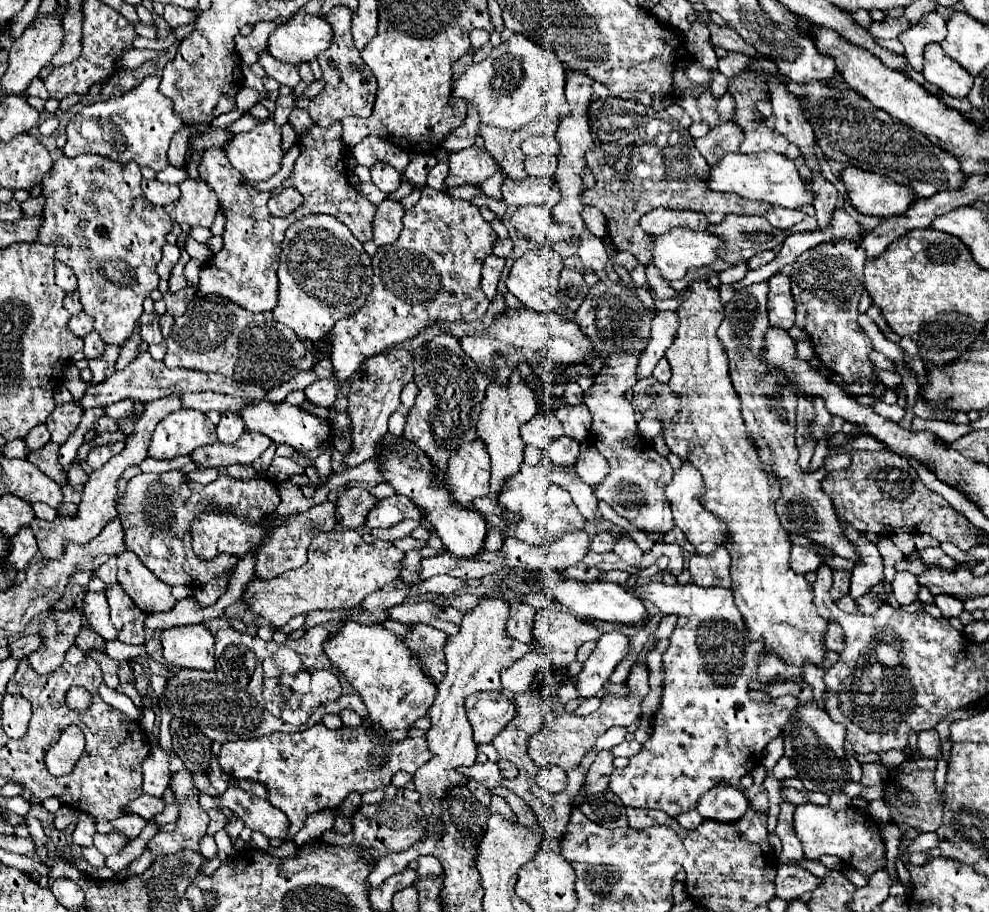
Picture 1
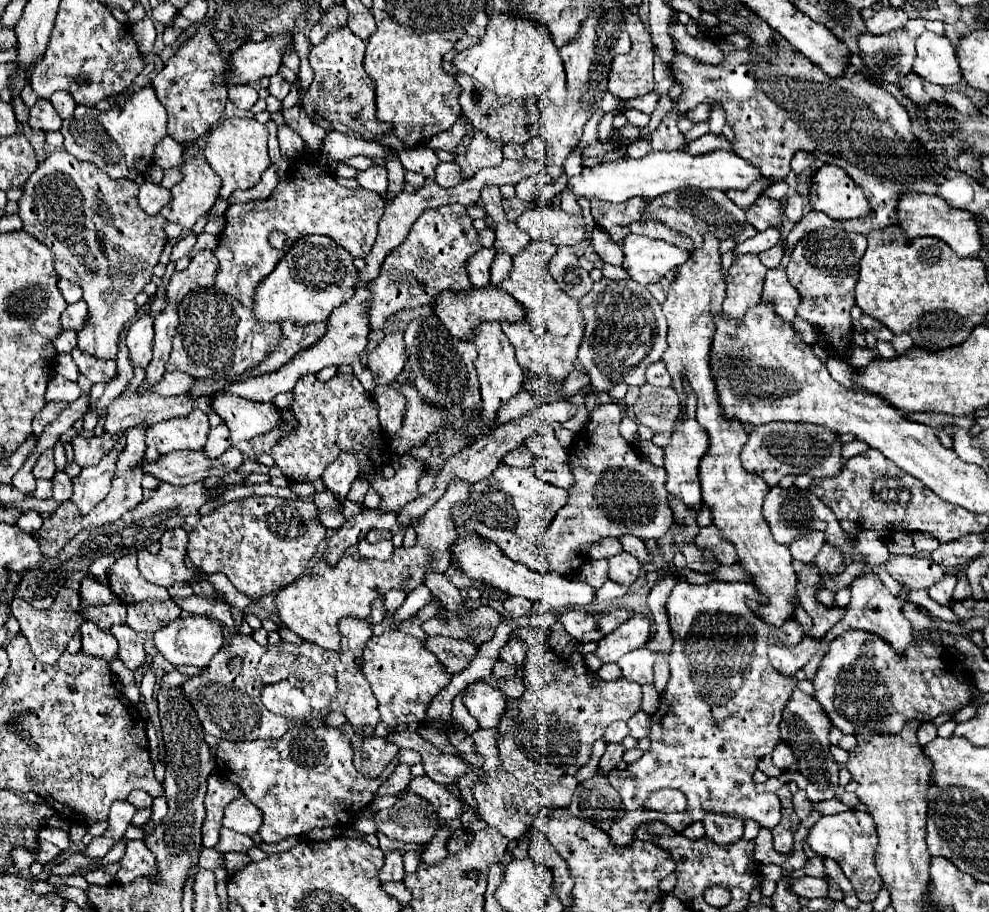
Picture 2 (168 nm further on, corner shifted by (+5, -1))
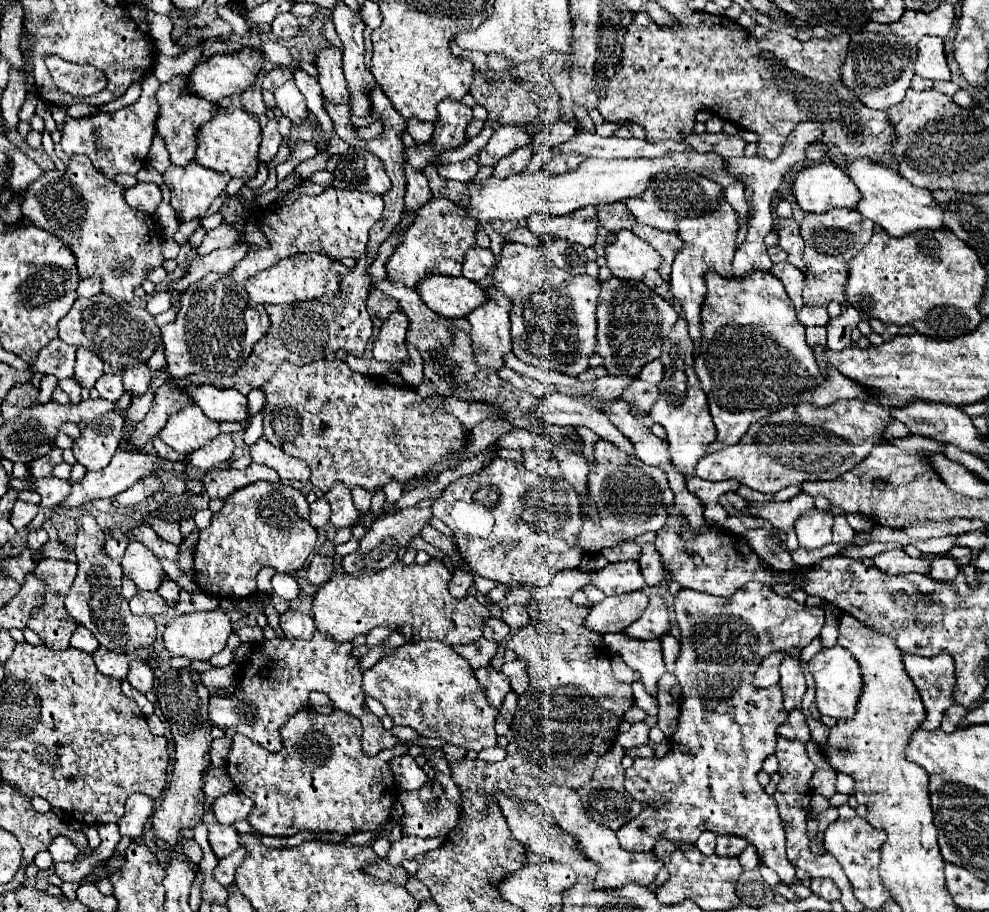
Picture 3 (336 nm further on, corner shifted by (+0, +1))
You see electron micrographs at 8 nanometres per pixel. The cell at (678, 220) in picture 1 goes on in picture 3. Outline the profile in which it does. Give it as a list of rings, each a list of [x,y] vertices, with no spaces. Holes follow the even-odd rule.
[[[635,224],[633,234],[637,234],[639,238],[643,238],[645,242],[649,242],[649,244],[663,256],[661,270],[663,270],[663,274],[667,274],[667,272],[671,270],[675,250],[679,250],[679,246],[681,246],[679,236],[673,234],[673,232],[657,230],[657,228],[653,228],[653,226],[645,226],[645,224]]]

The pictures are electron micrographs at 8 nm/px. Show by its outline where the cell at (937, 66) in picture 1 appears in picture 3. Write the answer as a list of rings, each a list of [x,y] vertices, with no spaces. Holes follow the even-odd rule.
[[[923,36],[917,44],[915,74],[929,80],[951,80],[951,72],[943,52],[943,40],[937,36]]]

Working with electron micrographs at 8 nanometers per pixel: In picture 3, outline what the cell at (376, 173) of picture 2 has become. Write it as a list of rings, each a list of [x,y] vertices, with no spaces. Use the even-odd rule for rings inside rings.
[[[349,146],[349,152],[343,154],[333,170],[333,188],[343,190],[359,190],[359,192],[373,192],[385,194],[391,188],[391,180],[383,168],[383,162],[361,146]],[[361,156],[365,166],[361,170]]]

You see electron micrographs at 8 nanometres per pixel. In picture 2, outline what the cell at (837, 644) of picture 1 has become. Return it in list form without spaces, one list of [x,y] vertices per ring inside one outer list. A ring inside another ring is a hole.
[[[804,636],[800,644],[790,646],[790,648],[768,646],[770,664],[778,672],[782,672],[786,676],[794,676],[796,670],[800,670],[808,664],[808,660],[820,650],[820,646],[822,646],[822,638],[812,638],[812,636]]]

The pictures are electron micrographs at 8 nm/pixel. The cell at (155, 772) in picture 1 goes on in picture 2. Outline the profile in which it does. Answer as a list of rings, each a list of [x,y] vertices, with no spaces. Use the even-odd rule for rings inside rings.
[[[134,790],[134,792],[128,794],[126,800],[128,800],[128,802],[134,802],[136,808],[146,808],[146,806],[152,806],[152,800],[154,800],[154,798],[152,798],[146,790]]]

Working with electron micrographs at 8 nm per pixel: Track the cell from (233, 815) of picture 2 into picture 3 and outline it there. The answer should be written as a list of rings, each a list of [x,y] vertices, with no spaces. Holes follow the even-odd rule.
[[[231,790],[229,794],[219,796],[213,802],[213,814],[217,822],[227,824],[227,826],[233,826],[237,820],[247,818],[251,808],[253,808],[253,802],[247,796],[243,796],[243,792],[239,790]]]

